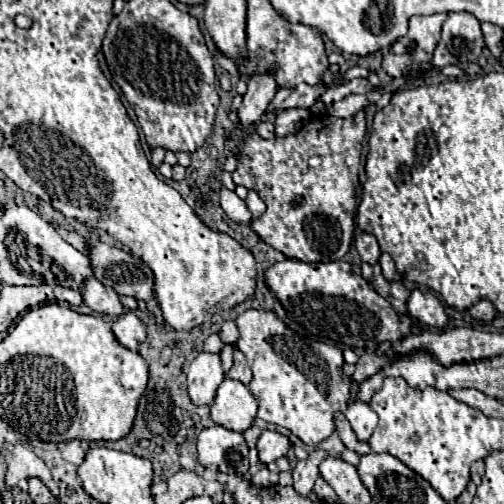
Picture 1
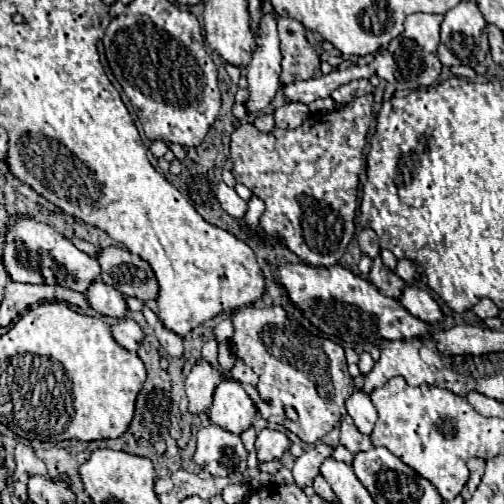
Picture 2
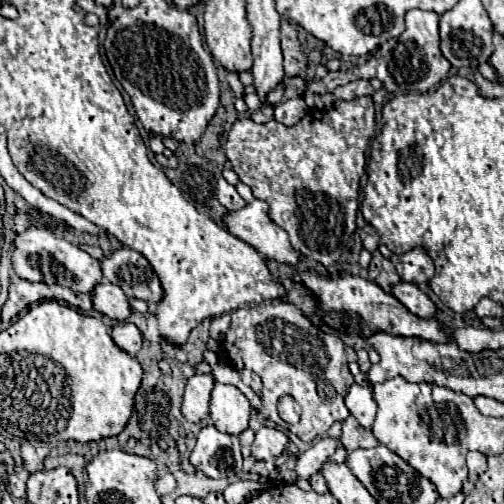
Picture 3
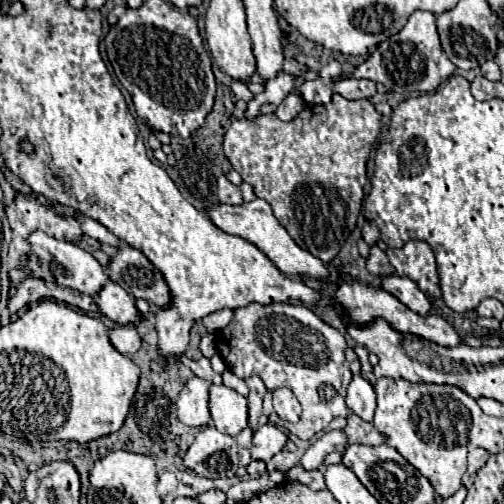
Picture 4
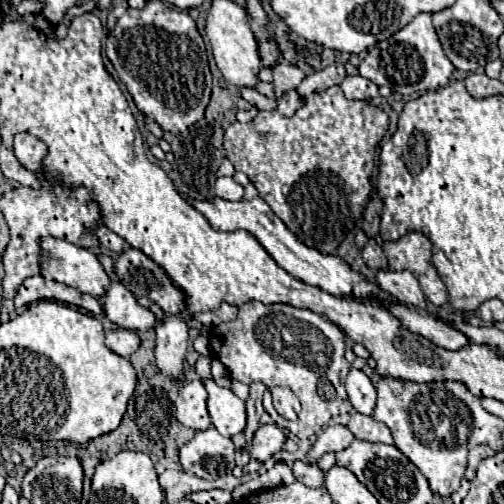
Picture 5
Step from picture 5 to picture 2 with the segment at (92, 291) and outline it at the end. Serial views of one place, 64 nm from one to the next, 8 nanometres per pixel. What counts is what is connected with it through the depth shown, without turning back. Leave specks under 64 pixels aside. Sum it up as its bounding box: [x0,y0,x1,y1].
[4,216,100,292]

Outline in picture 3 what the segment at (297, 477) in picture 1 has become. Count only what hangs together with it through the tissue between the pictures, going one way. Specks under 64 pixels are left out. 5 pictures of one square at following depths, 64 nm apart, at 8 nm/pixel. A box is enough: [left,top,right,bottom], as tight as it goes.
[296,438,340,480]

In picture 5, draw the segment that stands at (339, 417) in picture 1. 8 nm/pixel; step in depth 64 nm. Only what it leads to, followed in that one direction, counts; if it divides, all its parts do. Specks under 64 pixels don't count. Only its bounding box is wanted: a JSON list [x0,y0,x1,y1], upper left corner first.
[348,412,394,444]

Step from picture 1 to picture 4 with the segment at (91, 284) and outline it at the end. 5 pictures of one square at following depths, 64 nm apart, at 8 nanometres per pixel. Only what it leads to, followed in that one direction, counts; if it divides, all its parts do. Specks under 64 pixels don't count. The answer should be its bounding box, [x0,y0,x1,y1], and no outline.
[96,282,142,326]

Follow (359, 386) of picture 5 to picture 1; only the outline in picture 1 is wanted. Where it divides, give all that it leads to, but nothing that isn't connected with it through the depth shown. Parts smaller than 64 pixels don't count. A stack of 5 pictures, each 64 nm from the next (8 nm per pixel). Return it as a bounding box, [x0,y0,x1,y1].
[346,400,378,440]

